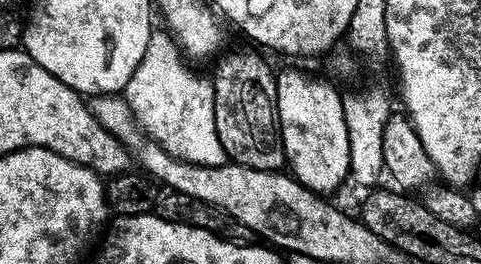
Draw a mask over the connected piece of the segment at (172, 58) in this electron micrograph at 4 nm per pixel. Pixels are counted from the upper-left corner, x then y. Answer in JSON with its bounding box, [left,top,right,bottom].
[123,28,226,167]

